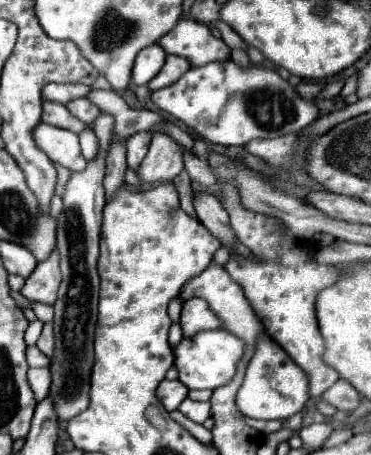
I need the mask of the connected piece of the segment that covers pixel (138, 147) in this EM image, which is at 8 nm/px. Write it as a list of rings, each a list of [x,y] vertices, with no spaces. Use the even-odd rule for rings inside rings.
[[[134,133],[132,137],[126,139],[126,159],[132,171],[136,171],[136,165],[140,165],[140,161],[146,157],[150,141],[152,133]]]

